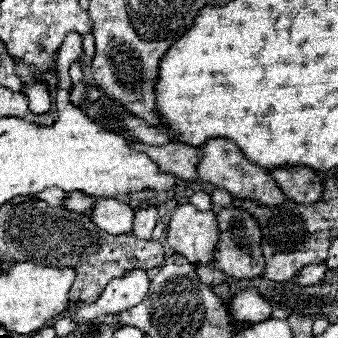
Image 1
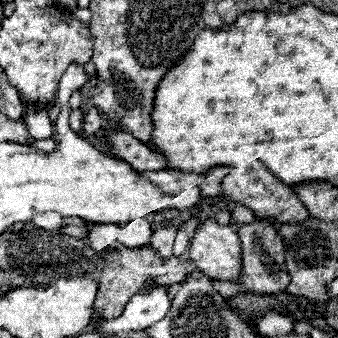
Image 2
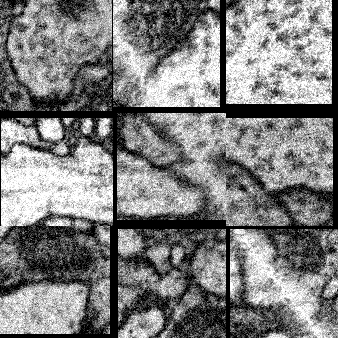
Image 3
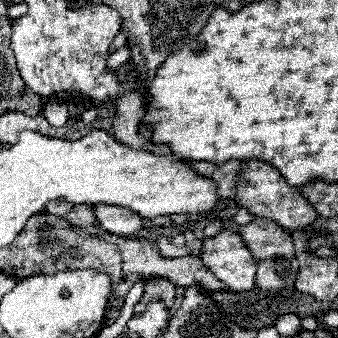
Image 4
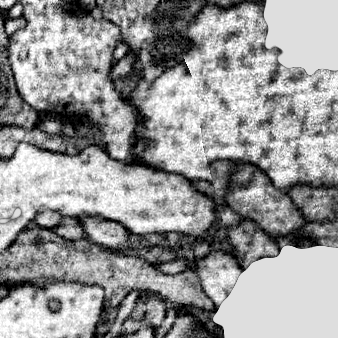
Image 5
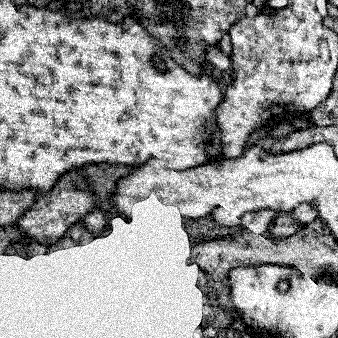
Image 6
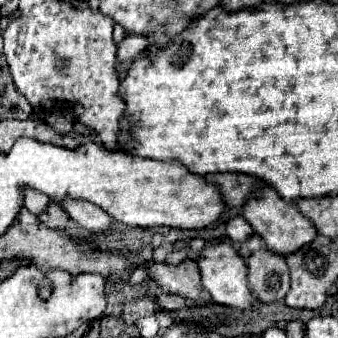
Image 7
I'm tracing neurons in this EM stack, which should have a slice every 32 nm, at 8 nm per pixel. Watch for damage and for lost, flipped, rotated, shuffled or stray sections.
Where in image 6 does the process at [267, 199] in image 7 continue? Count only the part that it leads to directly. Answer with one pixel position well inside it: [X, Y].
[53, 212]

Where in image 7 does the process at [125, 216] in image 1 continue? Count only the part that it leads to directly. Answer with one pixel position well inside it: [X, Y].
[91, 217]

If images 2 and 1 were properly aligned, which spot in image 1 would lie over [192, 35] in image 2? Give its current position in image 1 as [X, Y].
[191, 9]

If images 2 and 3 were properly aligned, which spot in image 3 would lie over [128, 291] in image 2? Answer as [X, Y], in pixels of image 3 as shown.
[125, 305]

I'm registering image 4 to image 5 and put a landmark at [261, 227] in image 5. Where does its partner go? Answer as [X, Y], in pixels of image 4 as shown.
[277, 227]

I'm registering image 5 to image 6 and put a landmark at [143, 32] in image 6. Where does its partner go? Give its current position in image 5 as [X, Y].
[197, 14]

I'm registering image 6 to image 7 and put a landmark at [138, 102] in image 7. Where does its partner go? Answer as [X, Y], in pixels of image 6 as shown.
[206, 110]

